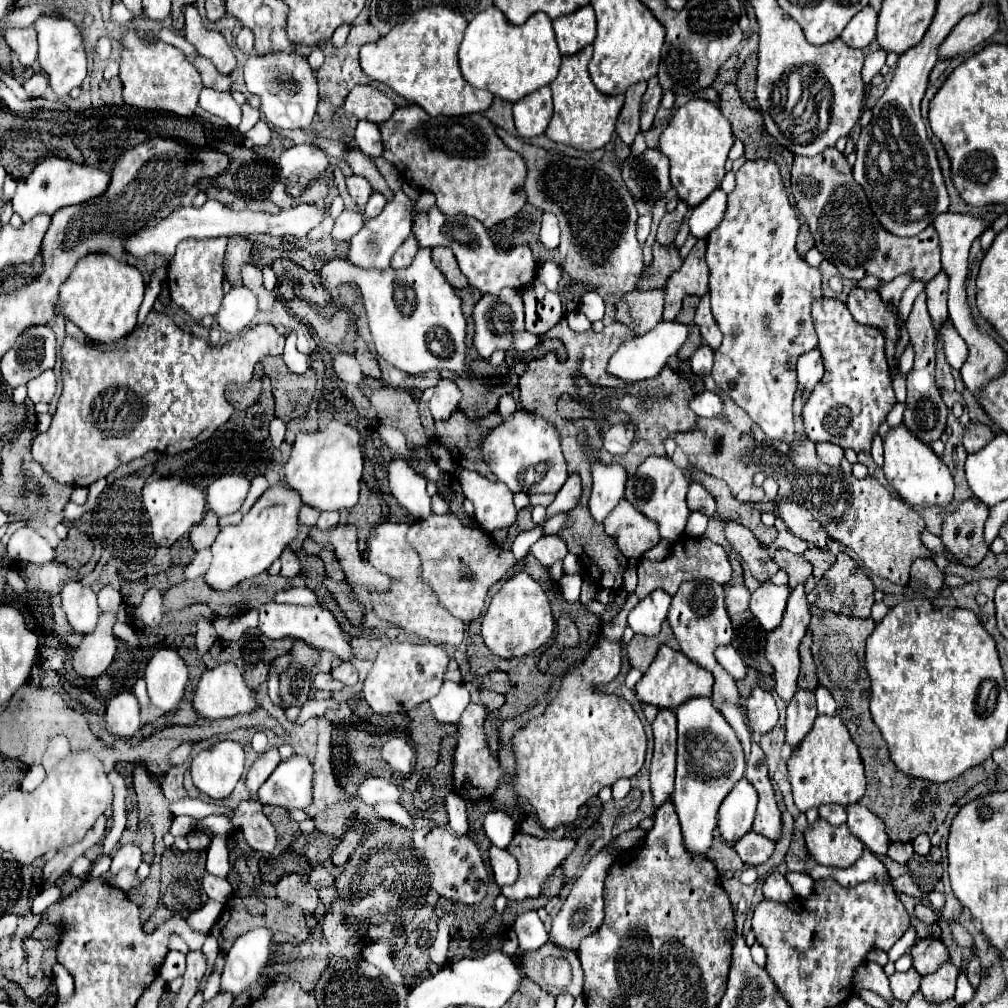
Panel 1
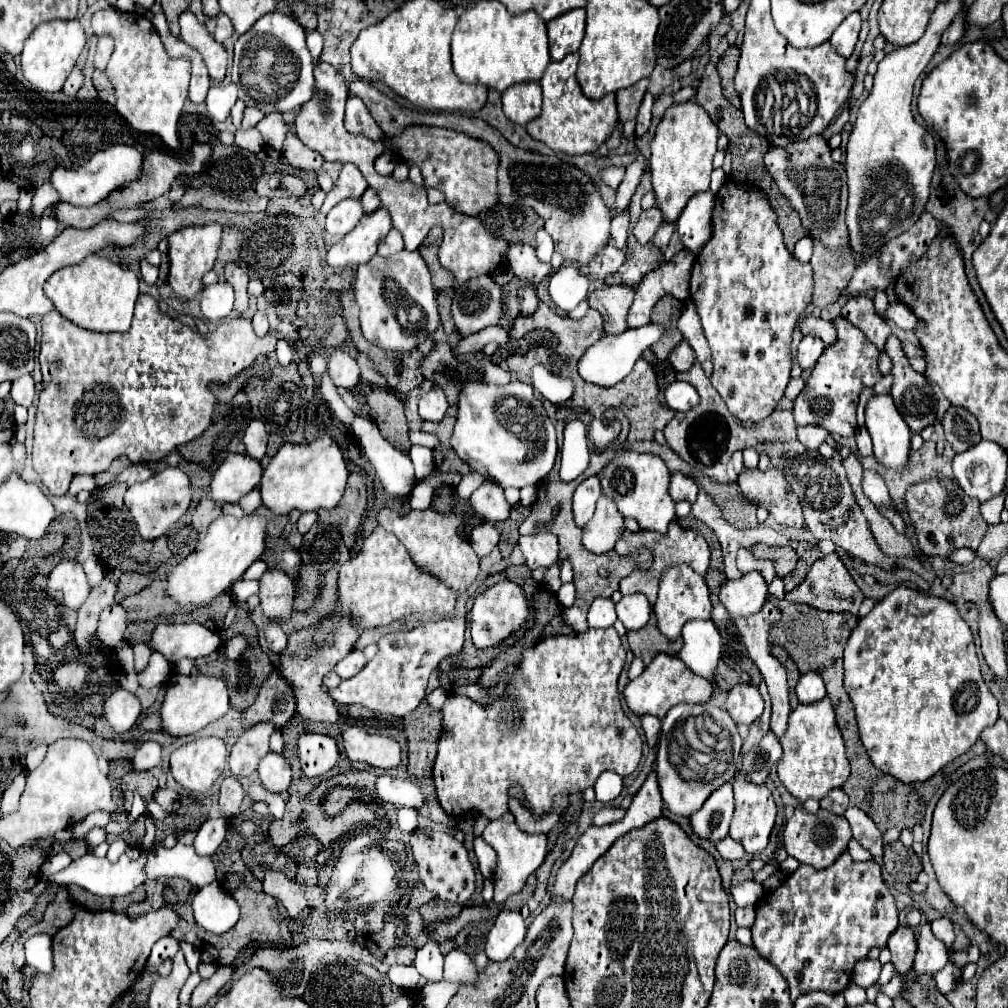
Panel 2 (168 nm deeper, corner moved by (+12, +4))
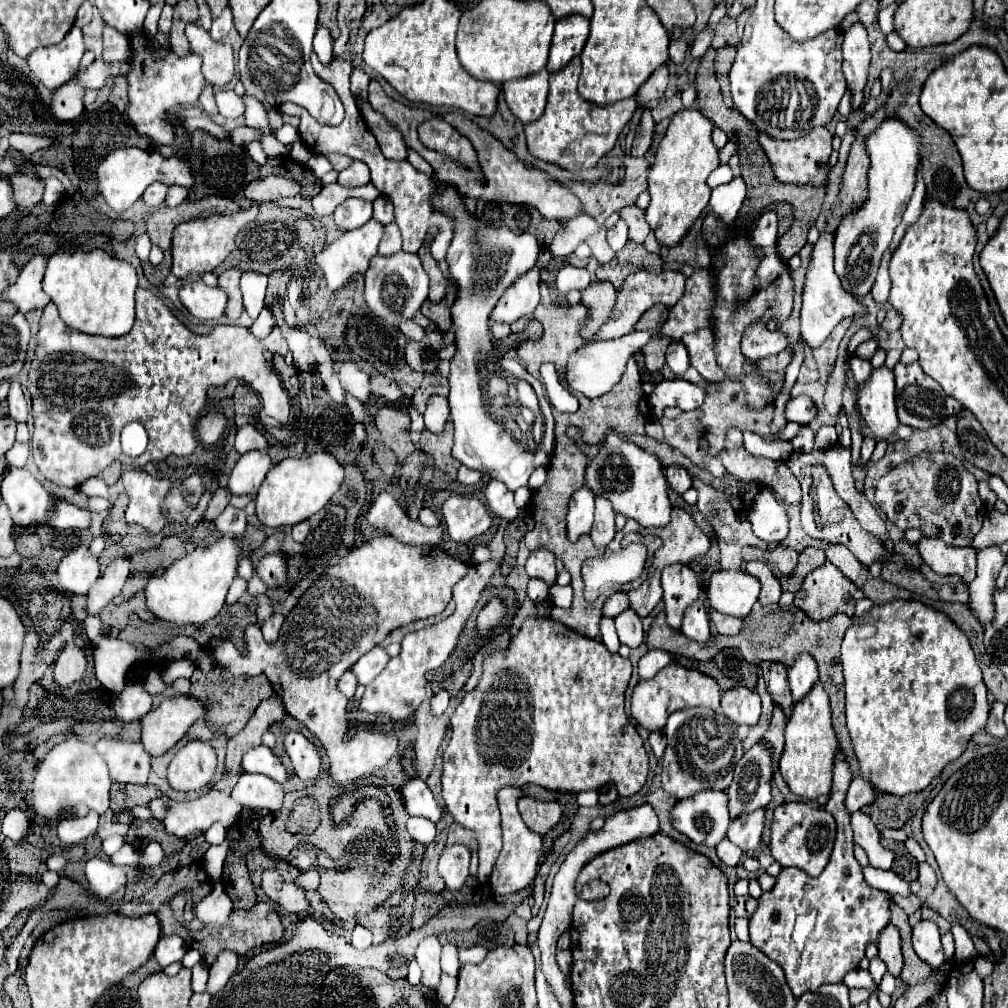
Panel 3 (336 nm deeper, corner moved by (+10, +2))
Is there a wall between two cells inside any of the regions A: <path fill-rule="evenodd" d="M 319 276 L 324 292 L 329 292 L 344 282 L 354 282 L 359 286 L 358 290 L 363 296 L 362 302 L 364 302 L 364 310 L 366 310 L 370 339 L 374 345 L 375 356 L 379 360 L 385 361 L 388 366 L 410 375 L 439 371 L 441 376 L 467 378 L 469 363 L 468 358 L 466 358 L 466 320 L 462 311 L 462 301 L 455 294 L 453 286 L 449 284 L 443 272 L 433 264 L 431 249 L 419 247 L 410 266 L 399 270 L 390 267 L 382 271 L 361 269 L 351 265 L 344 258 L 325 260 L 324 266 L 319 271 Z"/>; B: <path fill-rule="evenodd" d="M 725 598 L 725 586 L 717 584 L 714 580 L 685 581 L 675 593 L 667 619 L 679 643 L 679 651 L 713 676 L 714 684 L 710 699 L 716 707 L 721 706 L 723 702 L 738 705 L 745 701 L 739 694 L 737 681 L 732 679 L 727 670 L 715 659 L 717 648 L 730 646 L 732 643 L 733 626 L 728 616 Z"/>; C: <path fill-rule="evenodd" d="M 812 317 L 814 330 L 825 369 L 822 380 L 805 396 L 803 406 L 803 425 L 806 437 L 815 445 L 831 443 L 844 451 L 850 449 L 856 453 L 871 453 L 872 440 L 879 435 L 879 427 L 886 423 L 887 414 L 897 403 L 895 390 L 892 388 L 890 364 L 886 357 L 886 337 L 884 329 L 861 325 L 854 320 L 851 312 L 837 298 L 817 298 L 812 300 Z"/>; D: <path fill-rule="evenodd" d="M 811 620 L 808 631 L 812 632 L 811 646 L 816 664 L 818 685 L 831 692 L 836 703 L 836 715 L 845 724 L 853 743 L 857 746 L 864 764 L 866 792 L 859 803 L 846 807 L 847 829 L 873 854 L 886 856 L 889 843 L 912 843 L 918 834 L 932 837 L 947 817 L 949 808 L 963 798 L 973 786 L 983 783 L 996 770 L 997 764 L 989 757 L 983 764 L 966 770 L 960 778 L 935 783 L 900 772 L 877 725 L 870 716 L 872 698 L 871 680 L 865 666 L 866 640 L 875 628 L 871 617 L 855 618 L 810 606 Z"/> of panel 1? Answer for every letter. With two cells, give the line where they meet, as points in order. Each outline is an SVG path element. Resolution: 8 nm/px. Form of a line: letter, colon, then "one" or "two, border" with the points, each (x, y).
A: one
B: one
C: one
D: two, border (859, 803), (871, 809), (880, 818), (890, 842)

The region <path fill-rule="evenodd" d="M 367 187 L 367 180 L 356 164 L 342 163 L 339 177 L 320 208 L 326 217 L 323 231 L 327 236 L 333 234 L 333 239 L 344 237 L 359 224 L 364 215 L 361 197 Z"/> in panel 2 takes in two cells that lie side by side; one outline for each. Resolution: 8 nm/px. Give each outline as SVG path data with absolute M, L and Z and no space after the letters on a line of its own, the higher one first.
M352 162L342 163L339 177L327 192L327 197L320 211L322 211L322 214L327 215L333 206L337 205L341 200L347 198L361 199L367 187L367 180L365 180L363 173L356 164Z
M347 198L341 200L329 211L326 221L323 223L323 231L329 236L333 234L333 239L344 237L351 232L364 215L361 199Z

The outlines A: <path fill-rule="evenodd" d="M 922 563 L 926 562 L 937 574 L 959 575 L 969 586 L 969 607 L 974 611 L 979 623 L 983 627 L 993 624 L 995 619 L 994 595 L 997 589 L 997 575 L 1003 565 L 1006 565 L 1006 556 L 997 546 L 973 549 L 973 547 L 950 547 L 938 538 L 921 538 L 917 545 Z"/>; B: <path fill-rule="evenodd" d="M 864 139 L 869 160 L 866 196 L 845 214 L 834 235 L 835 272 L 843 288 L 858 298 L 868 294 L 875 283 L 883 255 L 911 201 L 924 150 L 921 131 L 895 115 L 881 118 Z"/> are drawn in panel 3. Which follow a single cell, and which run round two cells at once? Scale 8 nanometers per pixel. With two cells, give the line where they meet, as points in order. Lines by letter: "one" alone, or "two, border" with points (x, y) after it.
A: two, border (978, 549), (976, 553), (975, 575), (967, 584)
B: one

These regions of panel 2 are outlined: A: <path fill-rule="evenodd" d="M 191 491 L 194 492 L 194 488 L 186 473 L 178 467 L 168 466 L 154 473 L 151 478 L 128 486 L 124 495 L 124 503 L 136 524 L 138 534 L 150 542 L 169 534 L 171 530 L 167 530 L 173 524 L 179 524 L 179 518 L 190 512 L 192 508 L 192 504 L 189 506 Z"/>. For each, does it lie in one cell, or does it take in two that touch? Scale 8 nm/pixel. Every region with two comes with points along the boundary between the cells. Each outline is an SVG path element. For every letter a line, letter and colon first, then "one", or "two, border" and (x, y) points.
A: one

